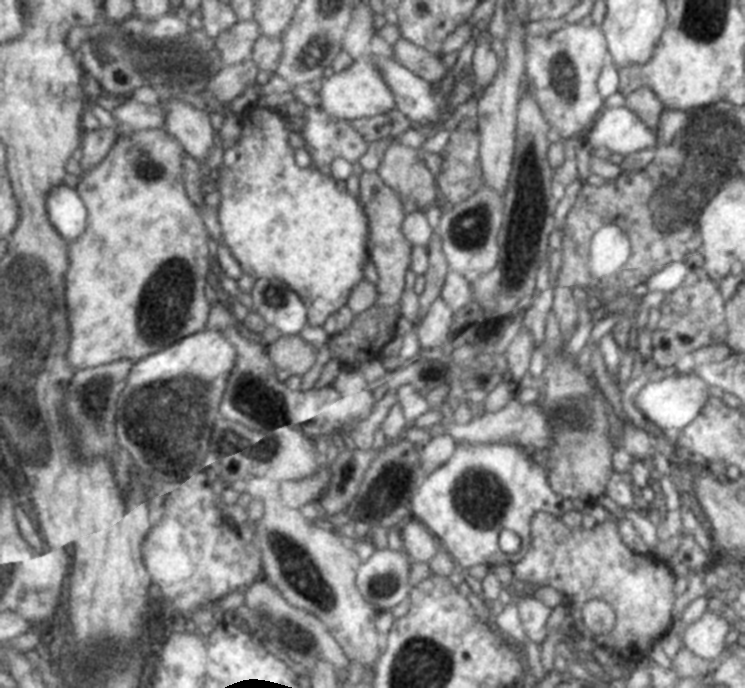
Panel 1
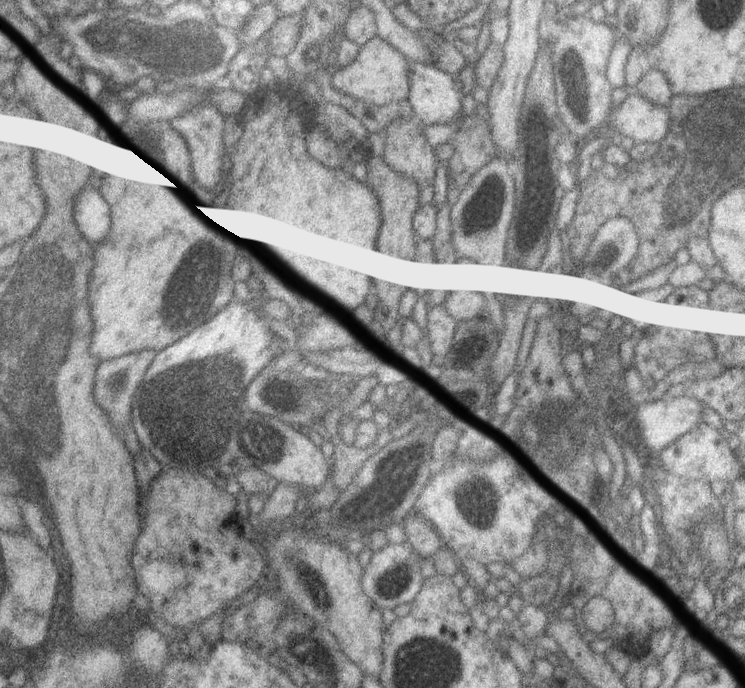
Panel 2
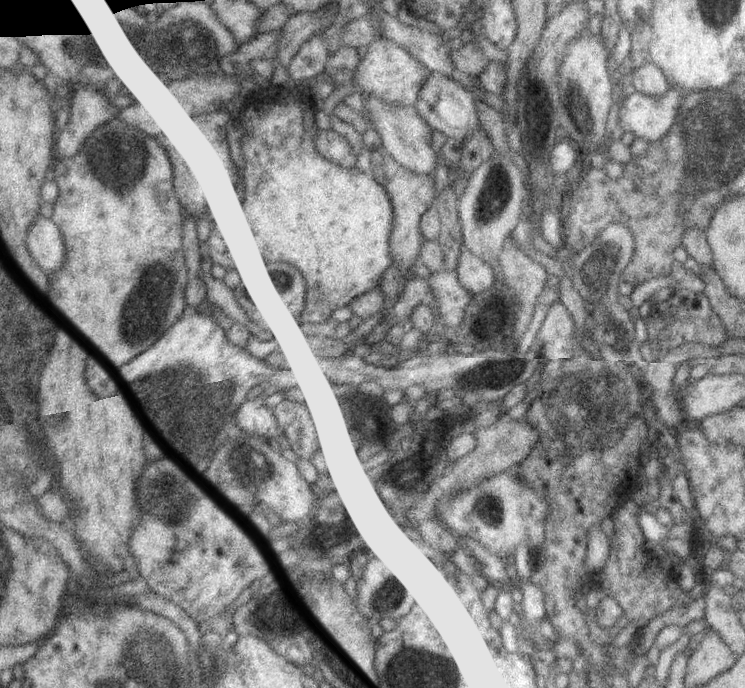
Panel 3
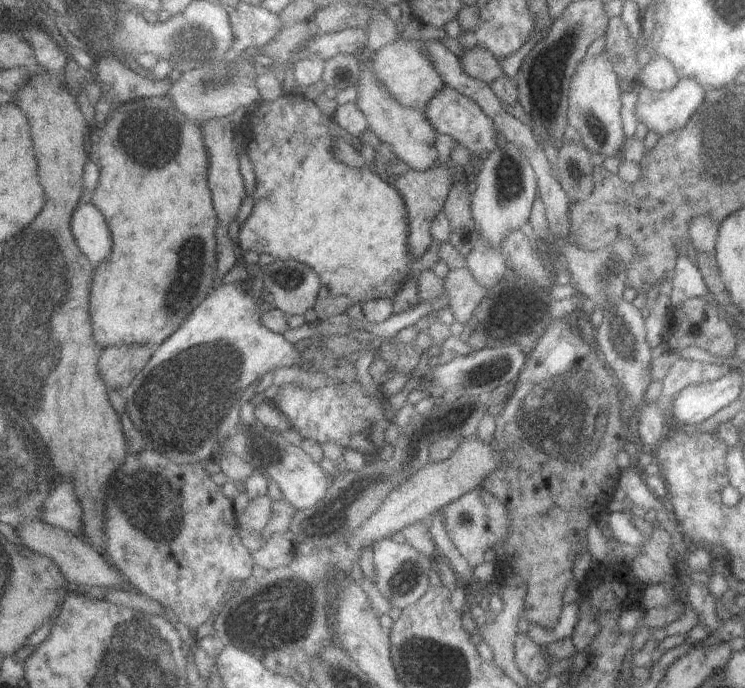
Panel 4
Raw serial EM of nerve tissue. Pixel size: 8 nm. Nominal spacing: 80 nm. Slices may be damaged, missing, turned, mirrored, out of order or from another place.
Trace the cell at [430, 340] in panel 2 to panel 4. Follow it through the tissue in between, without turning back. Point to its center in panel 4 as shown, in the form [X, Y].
[464, 293]

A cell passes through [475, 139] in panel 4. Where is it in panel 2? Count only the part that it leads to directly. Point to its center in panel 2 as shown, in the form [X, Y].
[435, 99]

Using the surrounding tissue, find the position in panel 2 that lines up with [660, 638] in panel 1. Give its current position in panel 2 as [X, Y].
[662, 638]

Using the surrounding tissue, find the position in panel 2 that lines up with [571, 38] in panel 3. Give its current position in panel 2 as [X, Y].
[574, 35]

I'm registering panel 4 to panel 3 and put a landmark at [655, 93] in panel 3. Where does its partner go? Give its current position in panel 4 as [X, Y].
[664, 94]

